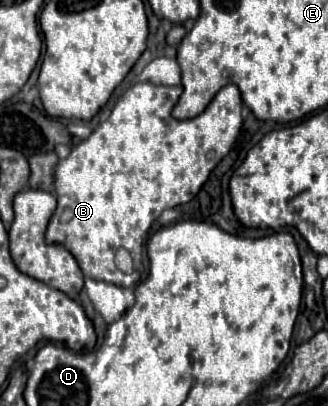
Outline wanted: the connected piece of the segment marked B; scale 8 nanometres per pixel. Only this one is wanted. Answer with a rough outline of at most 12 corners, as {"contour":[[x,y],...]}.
{"contour":[[136,84],[54,170],[46,244],[122,287],[154,218],[190,202],[242,128],[224,86]]}

